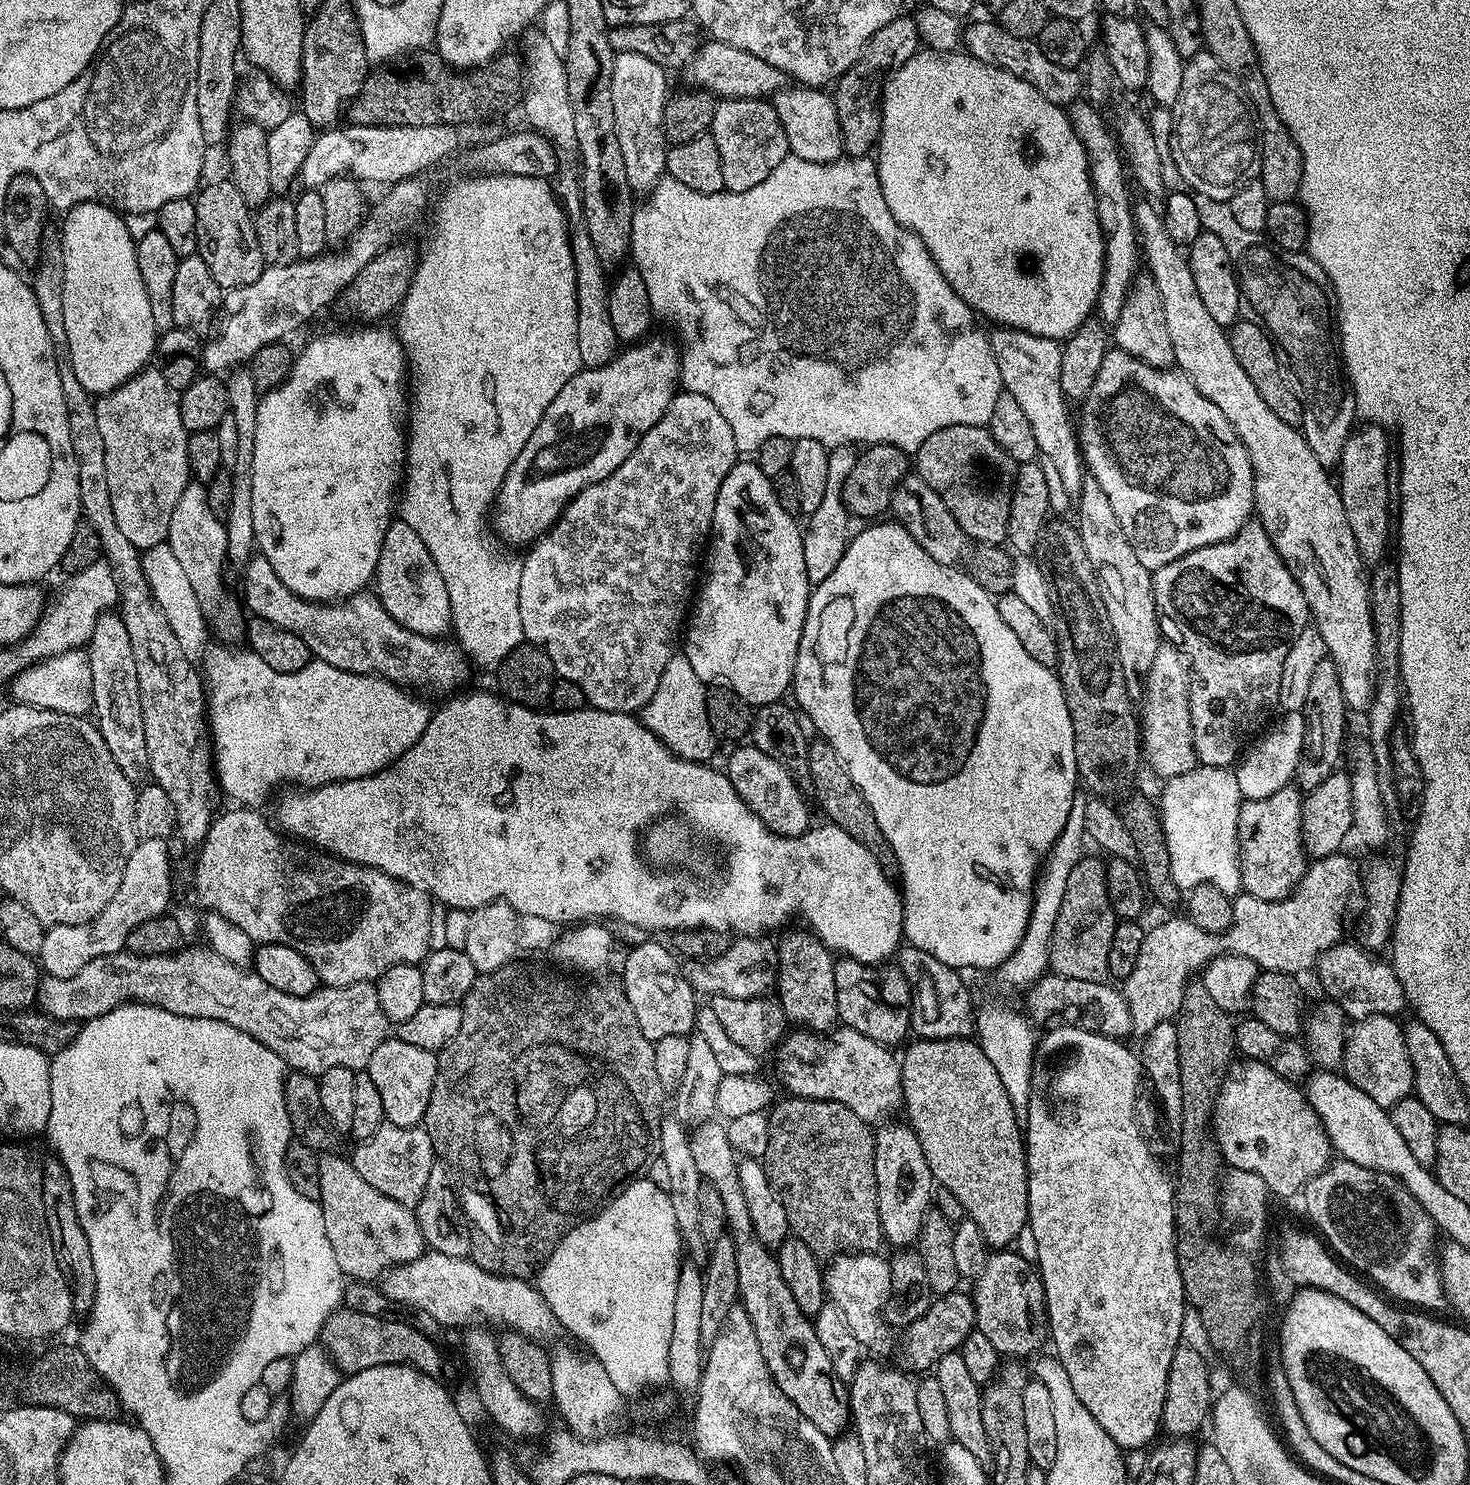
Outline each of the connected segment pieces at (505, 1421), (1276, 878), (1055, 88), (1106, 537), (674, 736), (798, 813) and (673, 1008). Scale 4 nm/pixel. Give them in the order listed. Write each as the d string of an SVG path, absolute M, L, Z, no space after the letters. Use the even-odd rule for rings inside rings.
M472 1326L463 1333L464 1360L472 1371L472 1380L476 1383L476 1396L482 1407L497 1426L512 1436L536 1436L544 1428L544 1416L537 1405L520 1393L518 1386L510 1382L510 1374L506 1374L506 1366L502 1366L502 1354L498 1354L498 1340L491 1331L480 1326Z
M1287 786L1257 800L1245 799L1240 805L1237 826L1241 889L1254 898L1280 900L1286 898L1303 878L1309 857L1302 842L1302 792Z
M976 20L969 28L967 25L962 32L962 44L967 55L978 58L990 66L998 66L1030 82L1030 86L1034 86L1034 90L1038 90L1045 98L1050 98L1050 102L1061 106L1071 106L1081 99L1082 76L1077 69L1058 66L1050 62L1050 58L1042 54L1039 43L1035 39L1018 38L1010 34L1010 30L1006 30L999 22L992 21L991 24L988 20Z
M1085 475L1075 504L1074 524L1082 538L1086 558L1090 562L1092 573L1096 576L1100 597L1106 606L1108 624L1112 628L1112 637L1116 639L1118 662L1122 662L1125 676L1143 678L1148 675L1150 662L1154 662L1154 654L1162 643L1162 620L1154 602L1152 572L1146 566L1142 566L1142 562L1138 562L1134 546L1130 546L1126 534L1122 534L1122 522L1118 522L1118 517L1110 507L1110 498L1106 498L1102 486L1098 486L1092 475Z
M674 654L662 670L662 682L654 690L654 698L642 709L644 725L681 760L708 762L716 752L718 738L712 732L710 718L706 714L706 686L694 674L690 658Z
M736 746L732 753L728 756L728 765L726 765L726 771L730 782L734 786L734 790L738 790L738 794L746 802L746 806L749 808L755 816L763 822L778 836L801 836L802 833L807 832L810 827L810 821L808 821L808 804L804 801L801 785L796 783L796 777L791 772L787 772L783 766L780 765L777 760L770 758L770 754L762 754L762 750L751 746Z
M656 938L644 939L648 940L634 945L624 960L622 987L630 1006L634 1006L634 1018L638 1018L642 1034L650 1041L688 1036L696 1027L698 994L690 986L687 975L681 974L681 961L667 943L652 940Z

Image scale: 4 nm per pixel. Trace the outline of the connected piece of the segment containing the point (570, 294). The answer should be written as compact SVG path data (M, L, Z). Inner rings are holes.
M476 174L476 177L474 177L474 178L473 178L473 180L462 180L462 181L460 181L460 182L459 182L459 183L458 183L458 184L454 184L454 185L452 185L452 186L451 186L451 187L450 187L450 188L449 188L449 189L448 189L448 190L447 190L447 191L446 191L446 192L445 192L445 194L444 194L444 197L442 197L442 198L441 198L441 200L440 200L440 205L438 205L438 206L437 206L437 208L436 208L436 217L434 217L434 218L433 218L433 220L432 220L432 237L430 237L430 238L429 238L429 240L428 240L428 245L426 245L426 246L425 246L425 248L424 248L424 250L423 250L423 248L422 248L422 251L421 251L421 252L420 252L420 253L419 253L419 260L418 260L418 261L417 261L417 263L416 263L416 272L415 272L415 273L414 273L414 274L413 274L413 278L412 278L412 281L411 281L411 282L410 282L410 284L409 284L409 290L408 290L408 293L406 293L406 294L405 294L405 298L404 298L404 300L403 300L403 301L401 301L401 303L400 303L400 304L399 304L399 307L398 307L398 311L397 311L397 312L396 312L396 313L395 313L395 316L394 316L394 319L395 319L395 318L396 318L396 325L394 325L394 331L395 331L395 333L396 333L396 336L397 336L397 337L398 337L398 338L399 338L399 339L400 339L400 345L401 345L401 346L402 346L402 347L404 347L404 355L405 355L405 357L406 357L406 364L407 364L407 367L408 367L408 368L409 368L409 369L411 369L411 371L412 371L412 368L413 368L413 370L414 370L414 371L416 371L416 389L414 389L414 390L413 390L413 392L412 392L412 389L411 389L411 392L410 392L410 415L409 415L409 416L408 416L408 417L407 417L407 420L406 420L406 463L405 463L405 466L404 466L404 470L403 470L403 473L402 473L402 499L401 499L401 500L400 500L400 501L399 501L399 504L398 504L398 516L399 516L399 519L401 519L401 520L404 520L404 521L405 521L405 522L406 522L406 524L407 524L407 525L409 525L409 526L410 526L410 527L411 527L411 529L413 529L413 530L414 530L414 534L415 534L415 535L418 535L418 537L419 537L419 538L422 538L422 540L423 540L423 542L425 542L425 544L426 544L426 549L427 549L427 550L429 550L429 552L430 552L430 554L431 554L431 555L432 555L432 556L433 556L433 560L434 560L434 562L435 562L435 563L436 563L436 564L437 564L437 566L438 566L438 570L440 570L440 571L441 571L441 574L442 574L442 579L443 579L443 581L444 581L444 582L445 582L445 584L446 584L446 590L448 590L448 591L449 591L449 598L450 598L450 610L451 610L451 611L452 611L452 627L451 627L451 631L452 631L452 632L453 632L453 633L454 633L454 635L455 635L455 634L456 634L456 636L457 636L457 638L456 638L456 637L455 637L455 639L456 639L456 640L457 640L457 641L458 641L458 644L459 644L459 647L460 647L460 648L461 648L461 649L462 649L462 651L463 651L463 653L464 653L464 655L465 655L465 656L467 656L467 657L468 657L468 659L469 659L469 661L471 661L471 663L472 663L472 664L473 664L473 665L475 665L475 667L476 667L476 664L477 664L477 666L478 666L478 667L480 667L480 668L492 668L492 670L496 670L496 669L499 669L499 667L500 667L500 664L501 664L501 663L502 663L502 662L503 662L503 660L504 660L504 659L505 659L505 658L507 658L507 656L508 656L508 655L510 655L510 654L511 654L511 653L512 653L512 652L513 652L513 650L515 650L515 649L516 649L516 648L517 648L517 647L518 647L518 645L519 645L519 644L520 644L520 643L522 643L522 633L521 633L521 631L520 631L520 627L521 627L521 626L522 626L522 614L518 614L518 586L519 586L519 585L520 585L520 579L521 579L521 578L522 578L522 570L521 570L521 569L520 569L520 566L521 566L521 561L520 561L520 560L519 560L519 559L517 559L517 560L515 560L515 558L514 558L514 557L512 557L512 556L511 556L511 554L510 554L510 553L508 553L508 552L504 552L504 551L508 551L508 550L506 550L506 548L505 548L505 545L504 545L504 544L503 544L503 543L501 543L501 541L500 541L500 540L499 540L499 539L497 539L497 537L496 537L496 536L495 536L495 535L494 535L494 532L493 532L493 529L492 529L492 528L491 528L491 527L490 527L490 524L489 524L489 520L490 520L490 513L491 513L491 511L492 511L492 509L493 509L493 507L494 507L494 505L495 505L495 502L496 502L496 494L497 494L497 492L499 492L499 490L500 490L500 487L501 487L501 486L502 486L502 482L503 482L503 481L504 481L504 479L505 479L505 478L506 478L506 474L507 474L507 473L508 473L508 471L509 471L509 470L510 470L510 466L514 466L514 458L518 458L518 454L522 454L522 446L526 446L526 442L530 442L530 434L534 434L534 426L538 426L538 422L542 422L542 414L546 414L546 406L550 406L550 402L554 402L554 398L558 398L558 390L562 390L562 386L566 386L566 382L570 382L570 378L574 378L574 374L578 374L578 373L579 373L579 372L580 372L580 371L581 371L581 370L582 370L582 365L581 365L581 362L580 362L580 355L579 355L579 354L578 354L578 322L577 322L577 321L576 321L576 258L575 258L575 255L574 255L574 244L573 244L573 241L572 241L572 240L571 240L571 239L570 239L570 232L569 232L569 236L568 236L568 224L567 224L567 222L566 222L566 221L564 221L564 212L563 212L563 210L562 210L562 209L560 209L560 208L559 208L559 206L558 206L558 205L556 205L556 204L555 204L555 202L554 202L554 201L552 201L552 188L551 188L551 186L550 186L550 185L548 185L548 184L551 184L551 183L549 183L549 181L548 181L548 180L547 180L547 179L545 179L545 177L543 177L543 176L541 176L541 175L536 175L536 176L532 176L532 177L526 177L526 176L524 176L524 177L518 177L518 176L511 176L511 175L487 175L487 174Z

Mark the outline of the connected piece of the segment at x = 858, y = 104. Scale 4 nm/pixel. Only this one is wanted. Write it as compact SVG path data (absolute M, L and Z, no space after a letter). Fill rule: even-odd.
M901 14L894 18L874 38L870 38L864 53L835 81L834 99L838 110L838 126L842 130L844 152L849 157L867 156L877 147L880 138L880 101L886 77L900 68L922 45L918 26L911 15Z

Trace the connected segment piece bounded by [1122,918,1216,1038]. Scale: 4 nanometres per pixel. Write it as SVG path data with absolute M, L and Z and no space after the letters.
M1189 918L1164 920L1145 931L1142 950L1138 953L1138 966L1134 966L1134 974L1130 974L1122 984L1132 1015L1132 1032L1137 1037L1142 1038L1154 1030L1154 1026L1177 1016L1184 990L1195 977L1192 975L1196 971L1197 975L1212 959L1212 948L1216 948L1216 944L1212 944L1214 935L1215 932L1200 929Z

